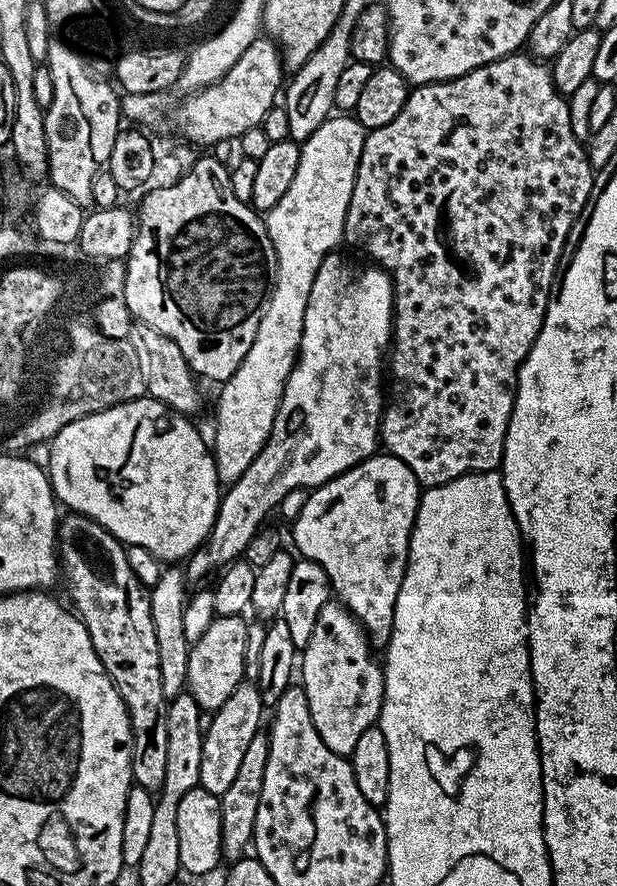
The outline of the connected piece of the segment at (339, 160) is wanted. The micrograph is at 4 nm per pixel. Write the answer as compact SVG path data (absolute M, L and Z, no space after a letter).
M333 114L329 116L326 122L322 122L322 126L318 126L318 130L314 130L314 134L310 134L310 138L306 138L300 144L300 161L298 162L297 173L294 174L294 180L290 183L290 188L286 190L286 194L278 199L278 204L266 213L268 237L276 255L276 266L274 279L270 284L270 295L267 297L264 306L262 322L258 322L258 334L254 334L254 346L250 346L250 351L247 352L246 358L242 358L238 370L234 370L234 374L219 385L220 397L216 400L216 444L214 440L214 455L216 458L216 473L221 485L227 486L233 484L238 478L242 478L242 474L246 474L246 466L250 466L250 462L254 462L254 458L258 458L262 446L266 446L266 442L270 438L270 430L274 426L274 418L278 414L278 406L282 398L282 390L286 386L286 378L290 374L292 367L296 365L296 353L300 350L300 339L302 338L302 322L306 314L306 302L310 298L310 286L314 286L314 274L318 274L318 266L322 266L322 262L328 257L328 253L337 247L338 234L344 231L344 219L346 218L346 210L350 206L350 194L354 194L354 178L358 170L358 162L362 158L365 135L366 130L361 126L355 115Z

